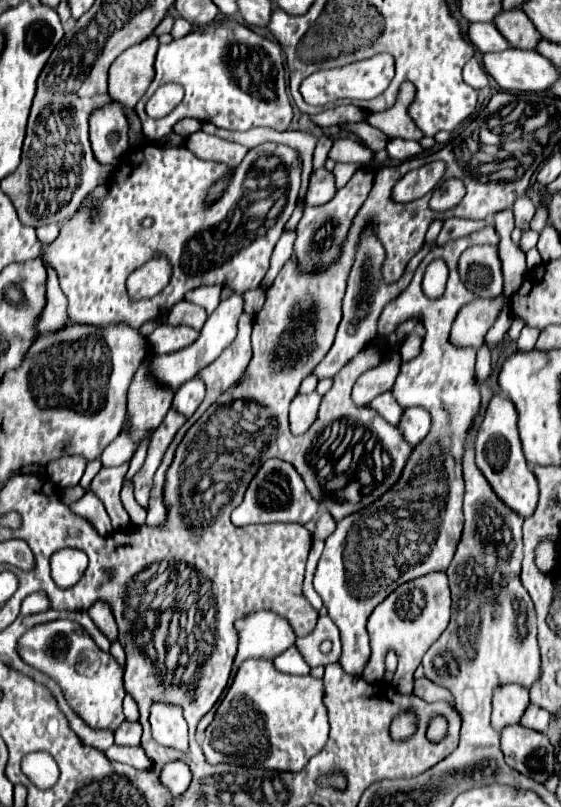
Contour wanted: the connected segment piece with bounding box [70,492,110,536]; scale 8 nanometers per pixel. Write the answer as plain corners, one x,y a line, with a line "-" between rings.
86,492
86,496
82,500
78,500
76,504
70,506
76,514
84,516
86,520
92,522
92,526
100,532
100,536
108,534
110,528
110,518
106,508
100,504
100,500
96,500
96,496
92,496
92,492

